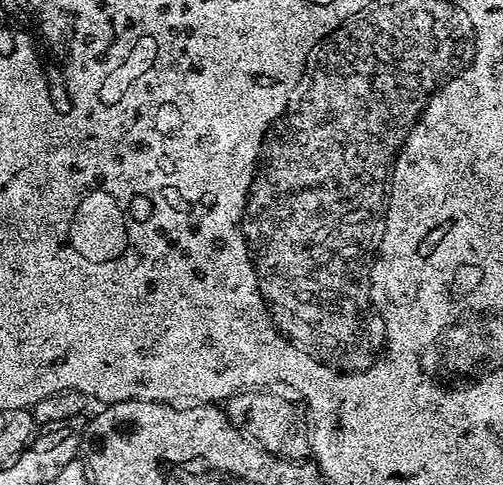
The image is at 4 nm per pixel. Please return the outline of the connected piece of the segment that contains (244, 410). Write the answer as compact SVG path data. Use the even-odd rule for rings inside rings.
M241 390L234 396L228 397L226 411L228 419L244 433L245 436L256 441L261 448L284 460L309 459L312 441L307 427L300 425L300 416L296 408L284 396L279 396L276 390Z

